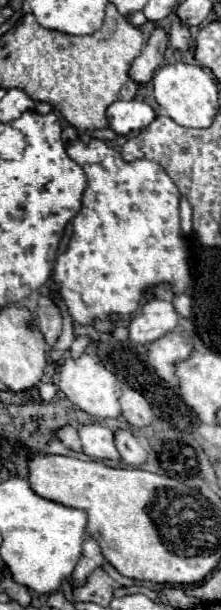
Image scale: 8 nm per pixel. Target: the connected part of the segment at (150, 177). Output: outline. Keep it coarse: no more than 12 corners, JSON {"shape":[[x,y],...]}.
{"shape":[[90,134],[54,282],[74,324],[192,284],[180,192]]}

